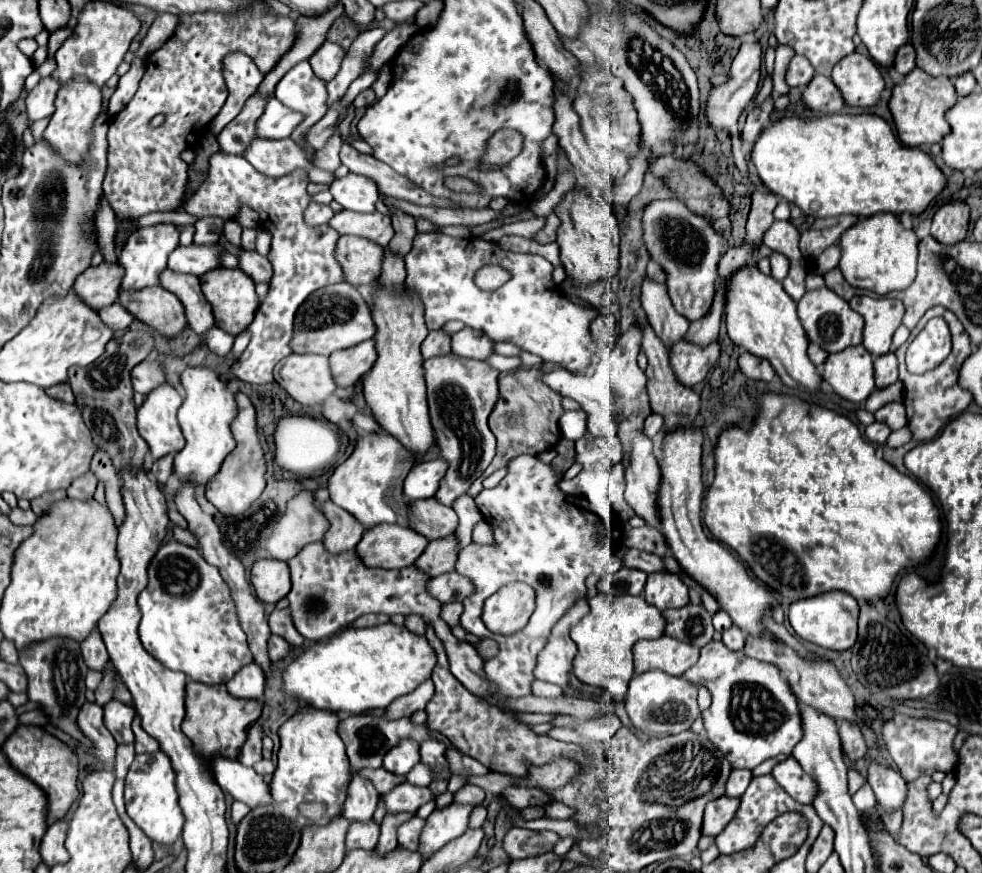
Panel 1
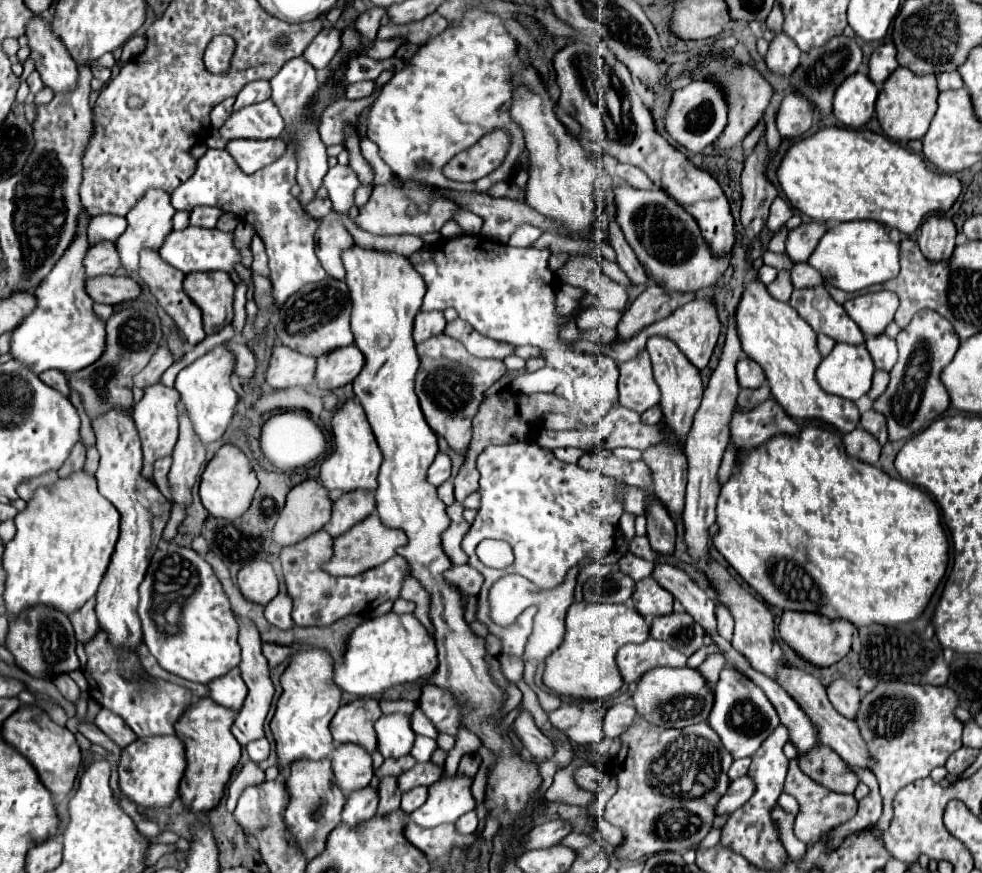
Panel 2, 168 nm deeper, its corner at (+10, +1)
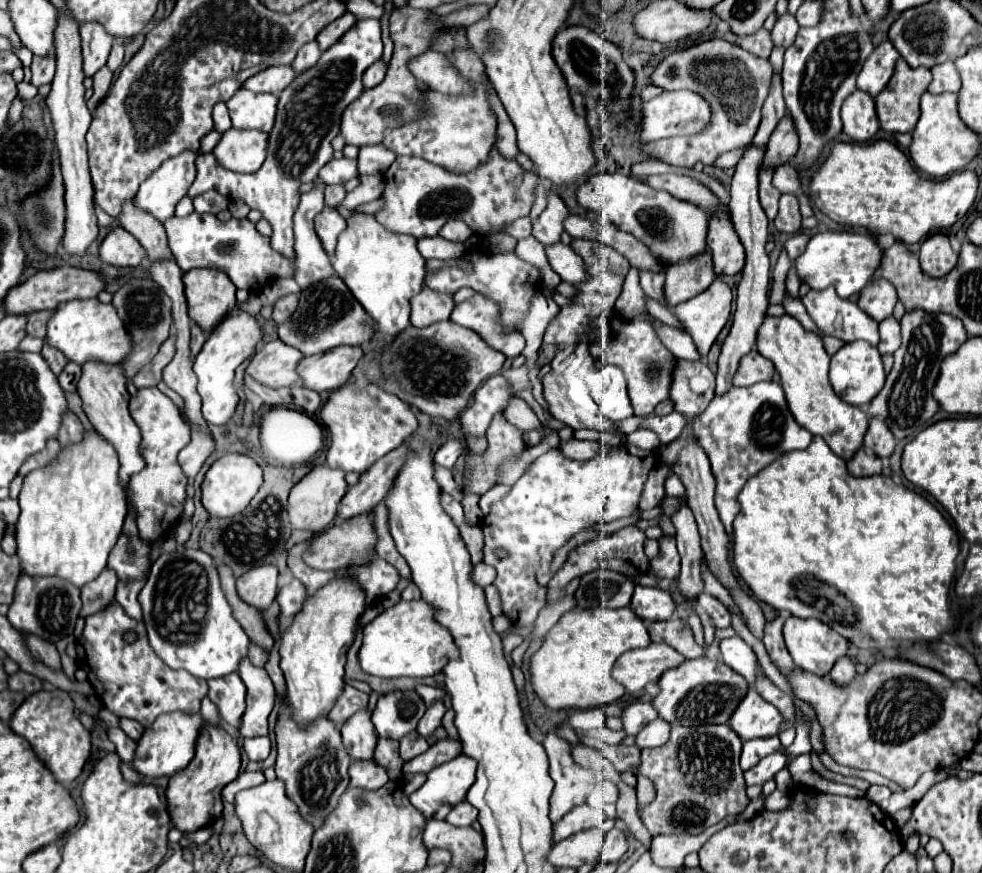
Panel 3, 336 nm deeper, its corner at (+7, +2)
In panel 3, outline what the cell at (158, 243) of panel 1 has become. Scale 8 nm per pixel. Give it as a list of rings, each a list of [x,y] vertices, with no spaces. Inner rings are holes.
[[[186,149],[164,161],[164,165],[140,185],[136,195],[138,207],[152,213],[160,223],[172,217],[176,203],[186,195],[196,177],[196,157],[198,153]]]

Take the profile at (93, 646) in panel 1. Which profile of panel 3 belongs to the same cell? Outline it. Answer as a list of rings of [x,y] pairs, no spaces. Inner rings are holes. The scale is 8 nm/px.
[[[106,567],[94,581],[82,587],[82,611],[80,617],[88,617],[92,613],[98,613],[104,605],[108,605],[114,599],[118,577],[116,573]]]

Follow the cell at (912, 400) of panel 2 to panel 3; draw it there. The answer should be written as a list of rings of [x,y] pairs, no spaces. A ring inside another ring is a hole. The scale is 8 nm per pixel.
[[[910,309],[900,319],[902,323],[902,345],[894,353],[894,367],[888,373],[884,389],[872,399],[868,415],[880,417],[896,439],[912,437],[936,411],[938,403],[932,397],[932,387],[936,383],[940,363],[946,355],[954,353],[966,339],[964,325],[960,319],[944,313],[926,313],[922,309]]]

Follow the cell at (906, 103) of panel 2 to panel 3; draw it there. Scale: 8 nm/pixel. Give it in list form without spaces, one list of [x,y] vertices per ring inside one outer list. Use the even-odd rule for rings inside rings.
[[[900,57],[896,61],[896,69],[892,75],[892,81],[888,81],[886,89],[876,97],[876,115],[880,121],[880,127],[888,133],[912,133],[912,129],[918,123],[920,117],[920,95],[926,93],[926,87],[930,85],[930,71],[926,67],[912,69],[908,63]]]

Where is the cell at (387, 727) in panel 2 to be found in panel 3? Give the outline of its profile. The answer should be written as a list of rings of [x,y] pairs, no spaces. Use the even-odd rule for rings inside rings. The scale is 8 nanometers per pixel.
[[[390,691],[378,697],[372,723],[378,735],[388,739],[402,739],[412,729],[416,729],[424,713],[426,705],[416,691]]]

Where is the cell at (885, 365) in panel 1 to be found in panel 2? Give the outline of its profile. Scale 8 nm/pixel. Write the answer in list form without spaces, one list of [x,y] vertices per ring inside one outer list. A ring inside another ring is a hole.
[[[881,334],[881,338],[867,338],[865,346],[867,346],[877,370],[889,372],[895,366],[895,362],[897,362],[897,346],[895,346],[893,338],[887,338],[885,334]]]

